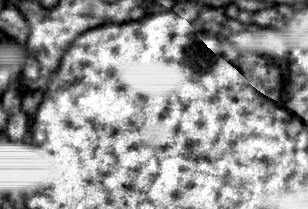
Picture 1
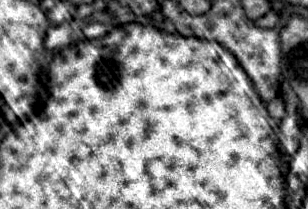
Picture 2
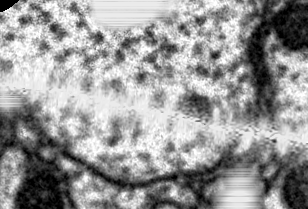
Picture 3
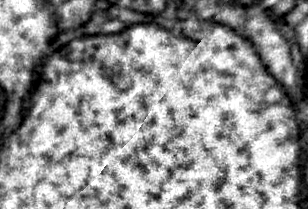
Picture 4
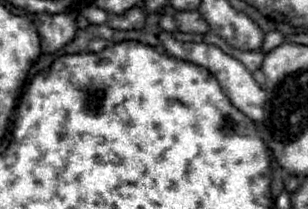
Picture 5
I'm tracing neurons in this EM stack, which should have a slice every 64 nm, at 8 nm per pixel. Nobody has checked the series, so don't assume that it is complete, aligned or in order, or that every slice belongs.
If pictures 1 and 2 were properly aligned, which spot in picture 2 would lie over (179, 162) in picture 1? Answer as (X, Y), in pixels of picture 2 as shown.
(130, 174)

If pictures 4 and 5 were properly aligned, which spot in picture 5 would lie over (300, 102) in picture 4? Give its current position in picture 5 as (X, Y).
(269, 132)

